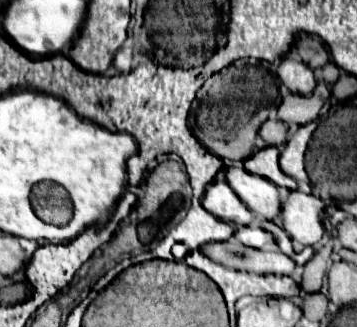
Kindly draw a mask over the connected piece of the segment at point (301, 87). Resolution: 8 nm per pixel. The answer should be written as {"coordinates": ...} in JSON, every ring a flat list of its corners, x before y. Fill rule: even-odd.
{"coordinates":[[281,57,281,65,279,65,281,73,277,75,279,81,283,81,283,85,299,95,311,95,315,89,315,75,313,69,303,65,301,61,289,59,289,57]]}

